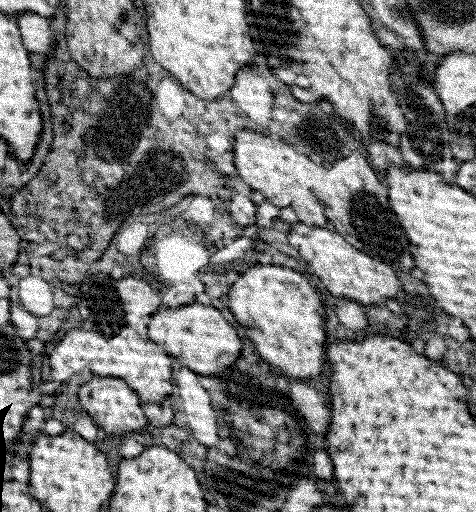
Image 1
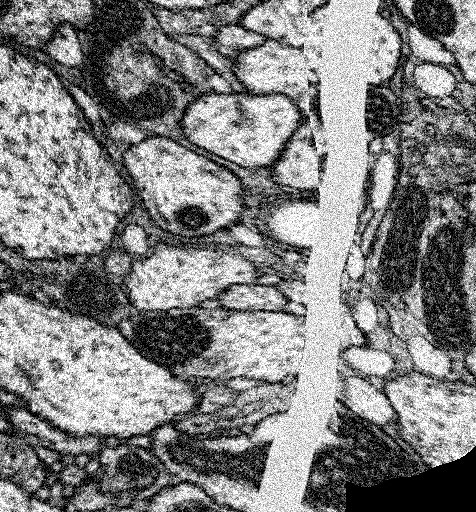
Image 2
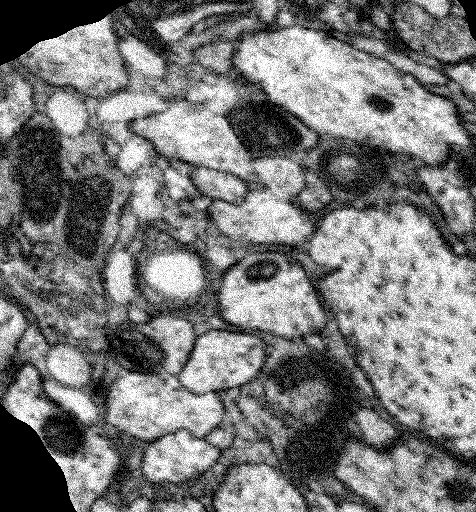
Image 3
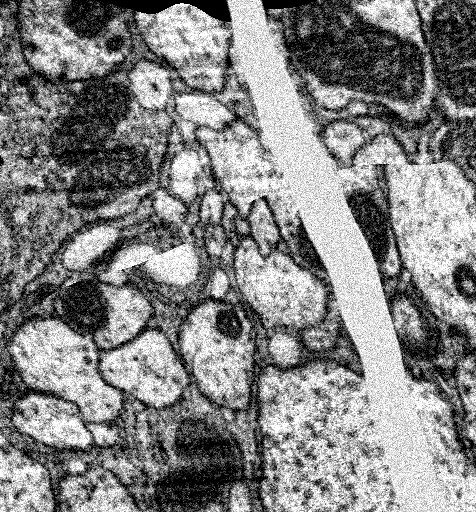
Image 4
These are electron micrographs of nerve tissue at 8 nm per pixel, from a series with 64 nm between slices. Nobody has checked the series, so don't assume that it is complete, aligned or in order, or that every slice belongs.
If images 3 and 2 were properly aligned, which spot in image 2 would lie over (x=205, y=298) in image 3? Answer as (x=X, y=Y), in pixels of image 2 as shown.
(x=265, y=205)

